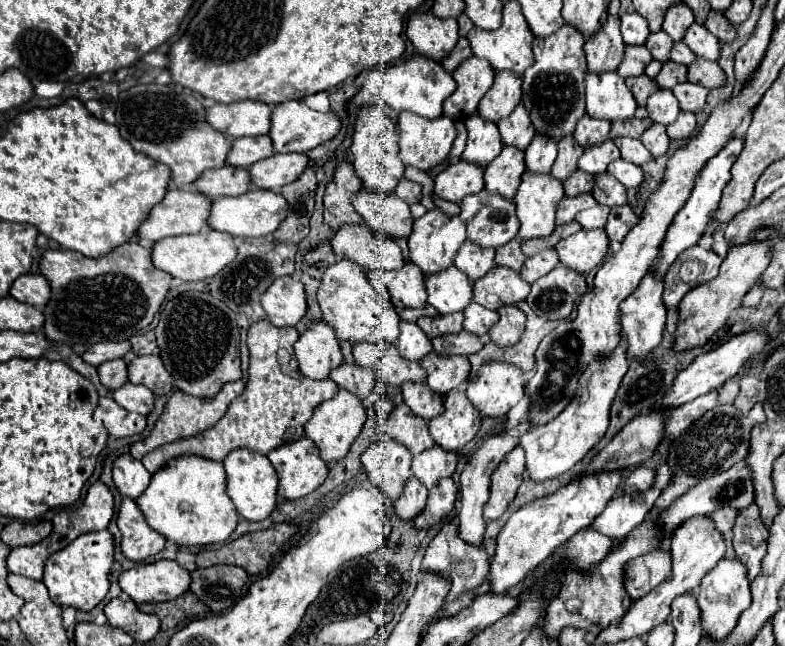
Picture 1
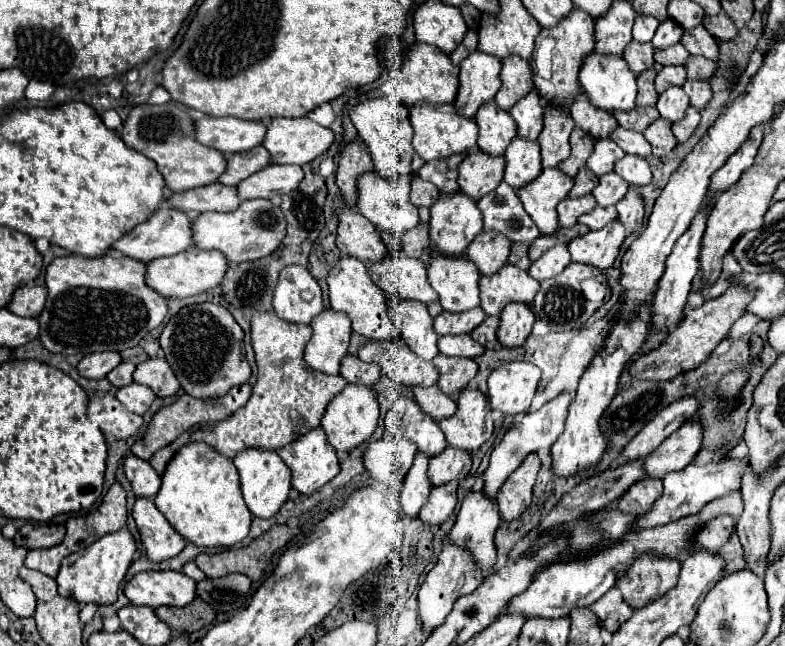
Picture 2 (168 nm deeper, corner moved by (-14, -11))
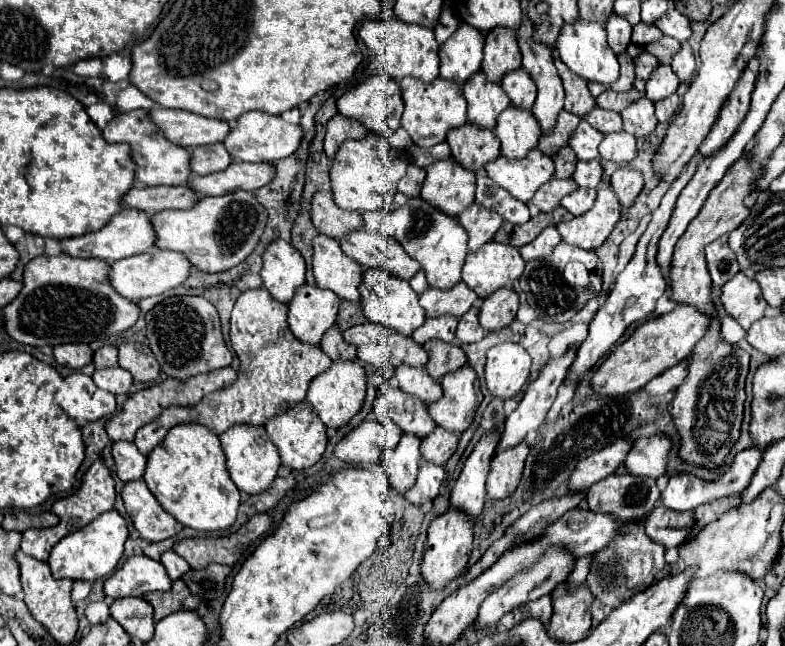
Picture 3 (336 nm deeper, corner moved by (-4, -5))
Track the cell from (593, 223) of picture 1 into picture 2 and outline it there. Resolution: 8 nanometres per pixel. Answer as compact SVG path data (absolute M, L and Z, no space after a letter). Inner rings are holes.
M597 206L593 212L583 214L579 218L579 222L589 226L591 230L601 230L601 228L605 228L607 224L611 224L615 220L617 220L617 210L615 208L603 208L603 206Z

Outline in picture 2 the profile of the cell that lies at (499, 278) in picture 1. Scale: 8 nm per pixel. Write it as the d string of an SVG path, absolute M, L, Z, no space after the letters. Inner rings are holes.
M505 264L495 276L479 280L481 308L487 316L499 316L509 302L531 304L539 292L539 282L525 270Z

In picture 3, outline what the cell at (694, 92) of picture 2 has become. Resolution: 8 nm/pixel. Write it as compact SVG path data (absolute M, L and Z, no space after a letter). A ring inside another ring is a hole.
M689 42L681 44L681 48L673 54L671 68L673 68L673 72L679 76L681 82L687 82L687 80L693 78L693 74L695 74L695 56L693 56L693 52L691 52Z

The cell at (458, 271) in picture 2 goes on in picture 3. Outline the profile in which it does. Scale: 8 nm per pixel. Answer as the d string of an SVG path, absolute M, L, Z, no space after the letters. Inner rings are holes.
M419 196L409 198L405 208L397 208L387 216L393 228L393 236L405 248L405 252L421 264L429 286L449 290L449 286L455 286L461 280L461 268L467 256L467 234L457 218L447 216Z

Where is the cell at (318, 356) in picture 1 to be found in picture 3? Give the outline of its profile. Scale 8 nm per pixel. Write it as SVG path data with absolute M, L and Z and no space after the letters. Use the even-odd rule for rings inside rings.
M299 286L289 302L287 324L301 342L319 344L325 330L335 324L339 298L335 292L319 286Z

